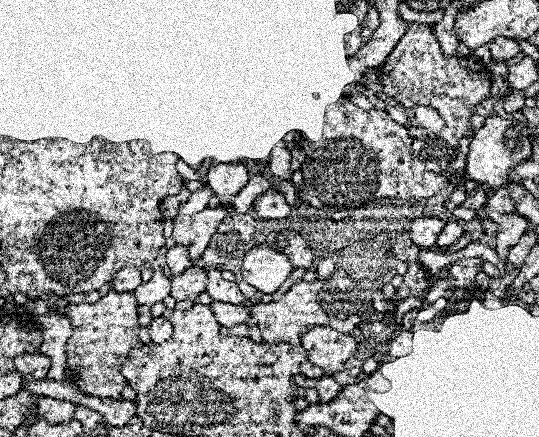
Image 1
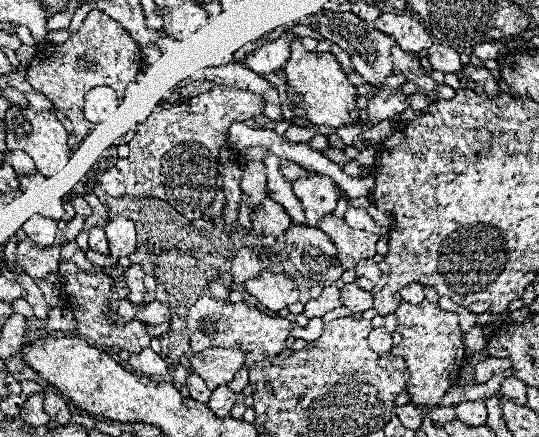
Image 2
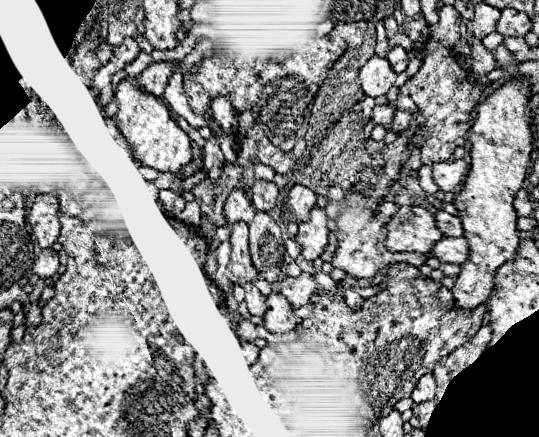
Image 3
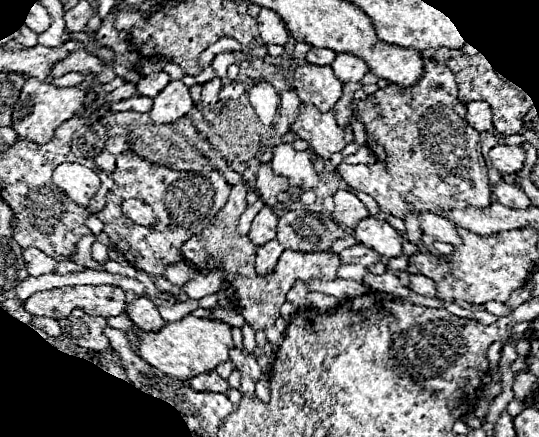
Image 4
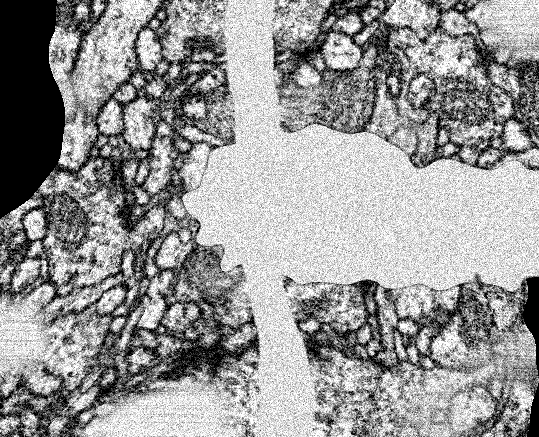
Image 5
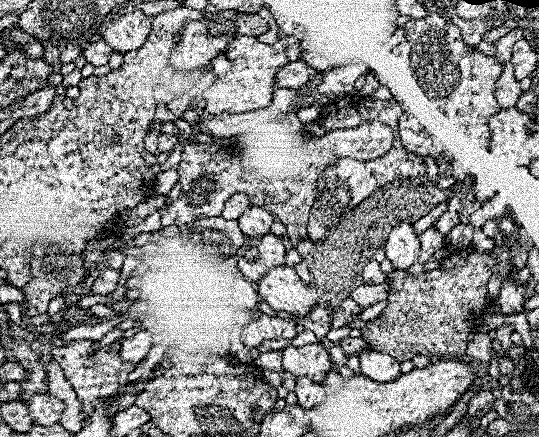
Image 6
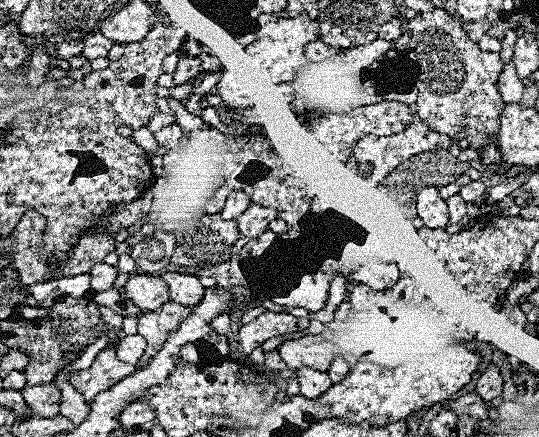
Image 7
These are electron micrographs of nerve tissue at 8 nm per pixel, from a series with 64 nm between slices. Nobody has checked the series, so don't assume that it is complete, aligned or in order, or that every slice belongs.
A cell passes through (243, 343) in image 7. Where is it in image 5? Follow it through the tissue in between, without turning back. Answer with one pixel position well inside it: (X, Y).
(159, 175)

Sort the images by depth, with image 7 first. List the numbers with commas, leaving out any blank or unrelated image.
7, 6, 5, 4, 3, 2, 1

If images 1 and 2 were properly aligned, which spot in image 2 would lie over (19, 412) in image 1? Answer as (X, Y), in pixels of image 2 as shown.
(501, 416)

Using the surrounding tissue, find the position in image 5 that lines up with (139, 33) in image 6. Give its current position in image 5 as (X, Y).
(472, 400)

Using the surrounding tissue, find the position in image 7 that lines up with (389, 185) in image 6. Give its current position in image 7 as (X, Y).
(412, 159)

